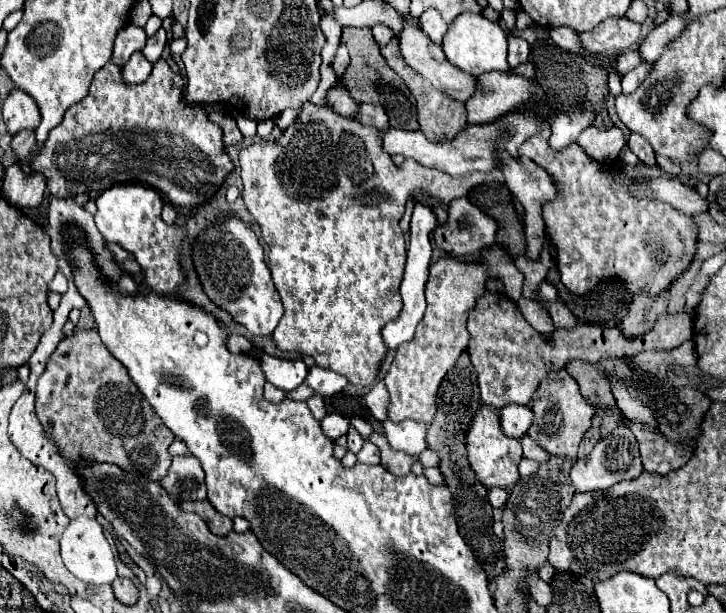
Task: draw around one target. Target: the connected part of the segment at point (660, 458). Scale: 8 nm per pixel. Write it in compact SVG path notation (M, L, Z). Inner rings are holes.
M632 422L630 430L634 432L634 436L640 444L640 460L644 464L644 470L648 470L648 472L668 474L670 470L676 470L682 464L686 464L688 458L692 456L690 446L672 444L664 436L650 432L646 426L642 426L638 422Z

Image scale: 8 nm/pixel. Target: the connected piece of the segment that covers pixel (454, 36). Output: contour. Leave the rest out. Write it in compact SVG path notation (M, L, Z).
M474 12L460 14L450 24L450 28L444 36L444 42L442 42L442 50L452 66L456 66L462 72L468 72L472 76L478 76L478 74L490 72L490 70L506 72L510 68L506 62L506 34L504 34L504 30L500 28L498 22L490 22L482 14L474 14Z

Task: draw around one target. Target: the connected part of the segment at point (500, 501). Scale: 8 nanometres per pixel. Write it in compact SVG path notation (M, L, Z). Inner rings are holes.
M492 488L492 490L488 492L488 500L490 500L490 504L492 504L494 508L502 508L502 506L506 504L506 500L508 500L508 492L502 490L502 488Z

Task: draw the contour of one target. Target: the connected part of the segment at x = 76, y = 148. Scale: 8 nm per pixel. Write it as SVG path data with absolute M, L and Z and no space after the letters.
M164 60L154 63L152 73L143 84L126 84L122 80L122 66L108 62L96 72L88 96L66 110L62 124L50 130L44 144L36 142L34 130L22 130L12 138L10 148L18 162L28 162L32 174L40 172L46 176L46 190L50 196L58 196L58 192L66 192L68 196L104 192L114 184L146 184L166 194L172 204L200 208L214 198L234 170L234 162L224 150L220 126L208 120L202 106L186 104L184 80L174 74Z

